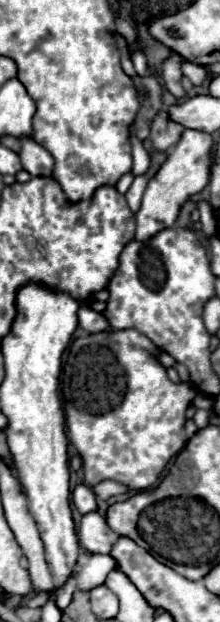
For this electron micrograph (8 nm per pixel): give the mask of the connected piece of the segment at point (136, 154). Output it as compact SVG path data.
M135 124L131 126L131 146L133 146L133 174L139 176L139 174L145 174L145 170L149 168L149 154L147 150L143 148L141 140L135 136Z

